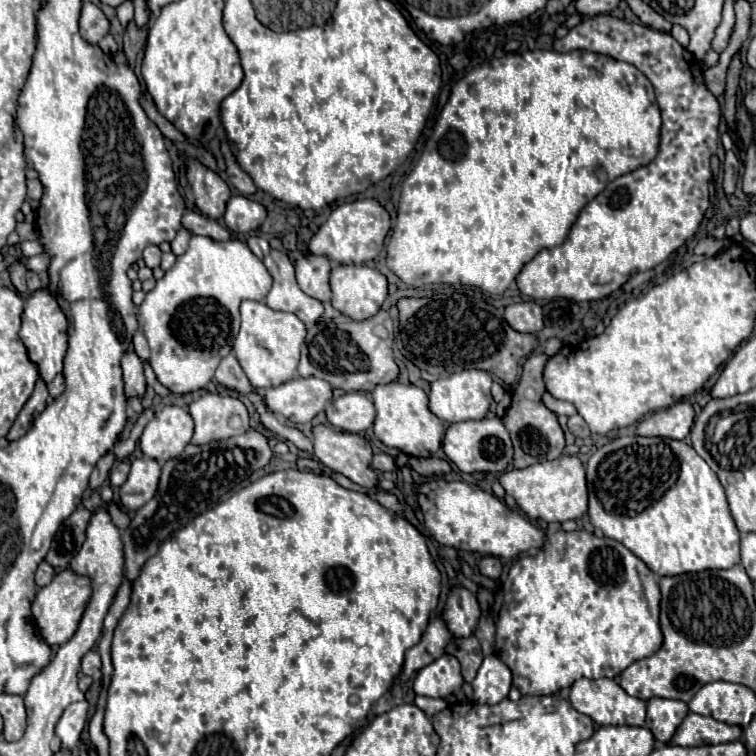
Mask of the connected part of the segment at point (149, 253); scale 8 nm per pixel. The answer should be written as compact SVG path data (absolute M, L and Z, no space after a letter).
M146 246L146 248L144 248L144 254L142 254L146 266L150 266L150 268L160 266L160 256L162 256L162 252L160 252L158 246Z

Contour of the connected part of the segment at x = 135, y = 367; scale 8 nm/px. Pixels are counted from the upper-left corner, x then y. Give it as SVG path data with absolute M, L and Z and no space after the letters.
M126 352L122 358L122 370L124 370L124 392L126 398L142 398L146 392L146 378L144 378L144 366L142 360L136 356L136 352Z

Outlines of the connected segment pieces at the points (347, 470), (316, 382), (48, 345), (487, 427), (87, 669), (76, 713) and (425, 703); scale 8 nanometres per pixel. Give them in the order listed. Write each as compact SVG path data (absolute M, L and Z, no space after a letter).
M312 426L314 456L332 472L344 474L360 486L376 486L376 470L370 468L372 448L360 434L334 430L332 426Z
M312 376L294 378L280 386L266 388L264 400L270 412L292 424L312 422L312 418L332 400L332 386Z
M48 284L38 288L36 292L32 292L26 298L26 306L24 306L24 312L22 312L20 340L26 344L30 360L38 364L40 378L44 378L46 382L50 382L58 372L62 372L62 360L64 360L64 354L66 354L66 348L68 348L66 328L68 328L68 320L66 320L64 312L60 310L58 298Z
M484 418L484 420L468 420L458 422L446 428L442 450L448 460L464 474L472 474L474 470L482 472L504 472L512 464L512 442L510 434L500 422L500 418Z
M90 650L90 652L86 652L84 658L82 658L82 674L94 676L94 674L98 674L98 672L100 672L100 654L94 652L94 650Z
M86 700L70 704L56 724L56 736L62 742L64 750L74 750L78 746L80 734L88 721L89 703Z
M416 696L416 706L424 710L428 716L434 716L436 712L446 708L446 702L442 698L428 698L428 696Z

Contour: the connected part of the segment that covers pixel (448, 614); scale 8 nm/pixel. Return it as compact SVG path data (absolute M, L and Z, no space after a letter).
M454 588L444 608L444 620L450 632L456 638L466 638L474 632L478 618L480 618L480 606L476 602L476 596L470 594L466 588Z

